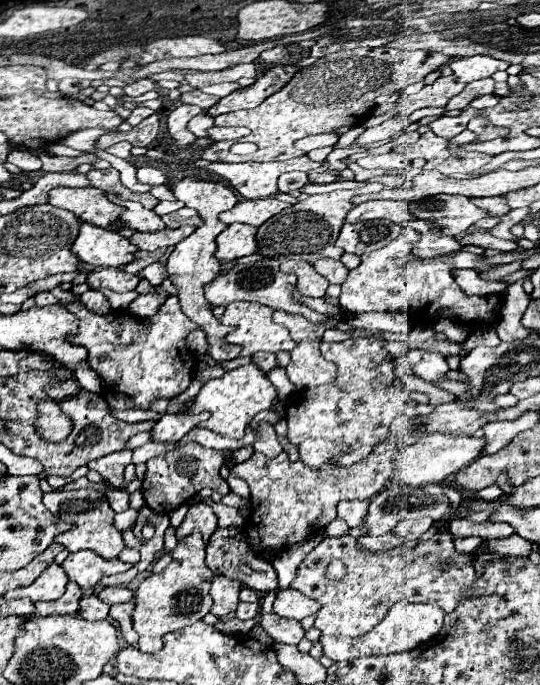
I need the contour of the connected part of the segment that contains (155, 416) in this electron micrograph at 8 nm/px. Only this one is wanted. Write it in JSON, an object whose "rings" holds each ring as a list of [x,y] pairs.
{"rings":[[[107,404],[107,408],[109,408],[109,412],[117,418],[117,420],[123,420],[123,422],[145,422],[145,420],[155,420],[158,421],[161,416],[159,413],[156,413],[152,410],[115,410],[113,406],[109,406]]]}

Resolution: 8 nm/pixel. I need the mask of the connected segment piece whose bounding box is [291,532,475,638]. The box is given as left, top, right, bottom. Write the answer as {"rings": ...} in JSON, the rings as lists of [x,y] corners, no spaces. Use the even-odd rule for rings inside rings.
{"rings":[[[437,532],[429,540],[419,540],[413,548],[397,546],[389,552],[365,552],[357,548],[353,536],[325,538],[311,554],[301,562],[299,578],[291,582],[291,588],[305,596],[319,600],[323,608],[317,612],[313,626],[325,636],[361,636],[383,620],[389,608],[401,598],[413,602],[437,604],[445,612],[453,612],[475,582],[475,570],[471,566],[471,554],[459,554],[453,546],[449,532]],[[331,560],[343,560],[347,564],[347,576],[341,582],[329,582],[325,578],[325,566]],[[447,560],[449,570],[441,572],[437,562]]]}

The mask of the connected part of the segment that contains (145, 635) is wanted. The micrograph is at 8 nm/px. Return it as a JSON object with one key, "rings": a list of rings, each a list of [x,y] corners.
{"rings":[[[195,532],[181,538],[175,550],[171,550],[171,564],[161,574],[153,574],[145,578],[135,592],[133,630],[139,634],[141,652],[161,650],[163,636],[167,632],[175,632],[185,626],[191,626],[209,612],[211,578],[213,572],[205,564],[205,542],[201,534]]]}

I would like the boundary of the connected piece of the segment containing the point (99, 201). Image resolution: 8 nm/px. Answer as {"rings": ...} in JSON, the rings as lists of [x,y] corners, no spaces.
{"rings":[[[57,186],[49,192],[49,204],[69,210],[83,222],[95,224],[99,228],[109,226],[123,212],[121,206],[107,200],[103,190],[93,188],[93,186],[85,186],[85,188]]]}

